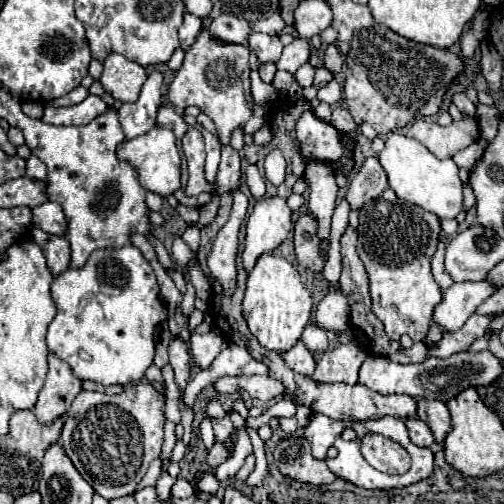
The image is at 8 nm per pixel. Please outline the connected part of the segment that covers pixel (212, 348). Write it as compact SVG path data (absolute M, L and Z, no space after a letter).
M212 331L206 335L192 333L190 353L200 369L204 369L204 367L208 367L208 363L212 363L212 359L216 357L216 351L220 349L220 343L222 343L222 337L218 333L212 333Z

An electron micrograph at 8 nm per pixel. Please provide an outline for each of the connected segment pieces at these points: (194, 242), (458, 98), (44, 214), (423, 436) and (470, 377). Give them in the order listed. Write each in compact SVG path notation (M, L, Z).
M190 225L190 227L184 231L182 239L184 239L184 241L186 241L194 251L198 251L198 243L200 243L200 227Z
M456 93L454 95L454 105L462 111L462 115L470 115L470 117L476 117L476 105L464 95L464 93Z
M54 201L42 203L40 207L34 207L32 213L34 213L32 223L36 227L40 227L42 231L46 231L50 235L58 235L58 237L66 235L68 221L66 221L66 215L64 215L60 203L54 203Z
M406 419L404 423L408 427L412 443L416 443L418 447L430 447L434 443L432 431L428 429L428 425L424 421L420 421L420 419Z
M462 351L462 353L456 353L456 355L446 357L446 359L430 357L424 363L410 363L410 365L394 363L386 357L380 357L380 359L370 357L362 363L360 383L366 385L368 389L380 393L380 395L406 393L410 397L438 399L438 401L446 403L446 401L454 399L458 393L462 393L462 389L486 387L494 379L498 379L500 375L502 375L502 363L490 351L478 351L478 353L476 351Z

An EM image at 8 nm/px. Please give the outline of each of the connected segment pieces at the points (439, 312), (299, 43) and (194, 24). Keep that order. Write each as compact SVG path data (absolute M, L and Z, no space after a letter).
M488 281L454 283L448 291L444 291L442 303L434 307L432 323L436 323L440 331L446 333L458 331L466 323L466 319L476 311L476 307L494 291L496 289Z
M296 37L290 45L284 47L282 57L280 57L280 61L276 65L278 65L278 69L284 69L288 73L296 73L298 67L302 67L304 63L308 63L310 53L312 53L310 43L306 39Z
M186 13L184 21L182 21L182 27L180 27L180 45L182 45L184 51L188 47L192 47L192 43L196 41L196 35L198 35L200 29L202 29L202 19L192 15L192 13Z

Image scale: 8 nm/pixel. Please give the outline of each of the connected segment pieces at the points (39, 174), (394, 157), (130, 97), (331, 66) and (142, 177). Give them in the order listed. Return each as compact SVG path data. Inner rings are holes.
M36 155L28 157L28 161L26 161L26 175L32 175L32 179L46 179L46 167Z
M402 133L388 135L386 147L378 155L378 159L388 175L390 187L398 195L398 199L420 205L424 211L430 211L430 213L438 215L440 219L458 217L458 213L464 209L464 205L462 205L462 181L458 177L458 167L452 159L440 161L420 141L406 137Z
M118 53L108 55L108 59L104 61L100 83L104 91L110 93L116 101L122 103L136 101L144 81L146 81L146 69L136 61L130 61Z
M326 51L324 53L324 67L330 71L330 73L340 73L342 69L342 57L338 51Z
M152 127L148 133L130 139L126 143L122 143L116 151L120 161L130 163L136 173L138 173L138 181L146 191L158 193L162 197L172 195L176 189L180 189L180 153L176 149L176 137L168 127Z

